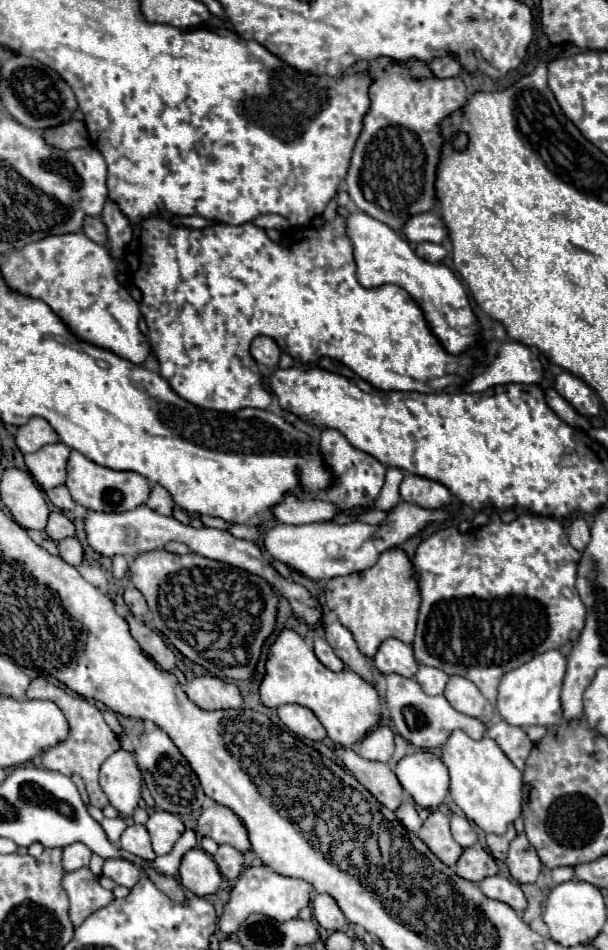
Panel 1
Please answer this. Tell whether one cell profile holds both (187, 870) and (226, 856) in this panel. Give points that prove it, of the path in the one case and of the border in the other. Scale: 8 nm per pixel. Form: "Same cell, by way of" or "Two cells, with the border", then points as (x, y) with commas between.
Two cells, with the border (213, 855), (213, 858), (215, 859), (217, 866), (219, 867), (219, 872), (222, 874), (224, 880)

